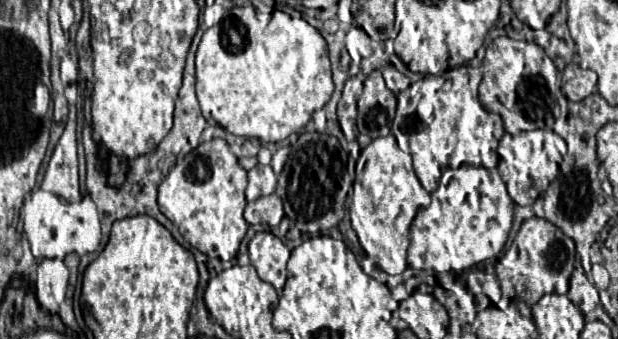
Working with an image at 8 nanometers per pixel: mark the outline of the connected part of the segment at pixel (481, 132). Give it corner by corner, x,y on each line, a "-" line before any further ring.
457,66
439,76
425,76
421,80
423,82
421,94
429,102
437,102
433,104
435,118
423,132
409,136
409,148
405,144
399,142
397,144
401,150
411,152
417,178
429,192
437,188
441,168
447,168
451,164
471,164
471,166
482,164
485,168
495,168
498,165
497,147
505,130
501,117
498,114
485,112
477,98
481,76
483,76
481,68

